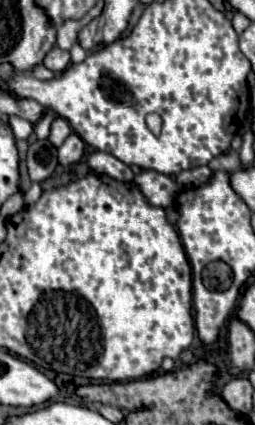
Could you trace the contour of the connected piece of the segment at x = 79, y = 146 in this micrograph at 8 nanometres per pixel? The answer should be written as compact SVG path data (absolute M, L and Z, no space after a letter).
M70 133L58 149L58 161L60 165L74 165L80 161L82 153L84 153L84 141L76 133Z

